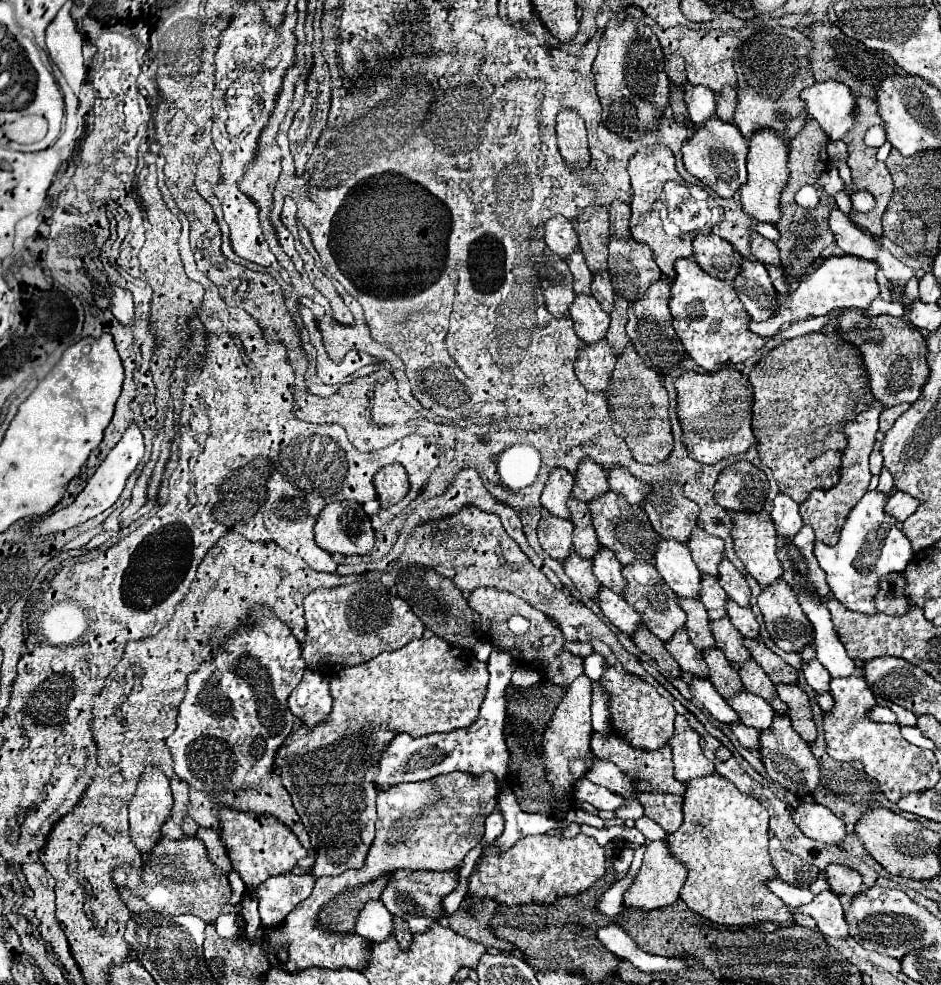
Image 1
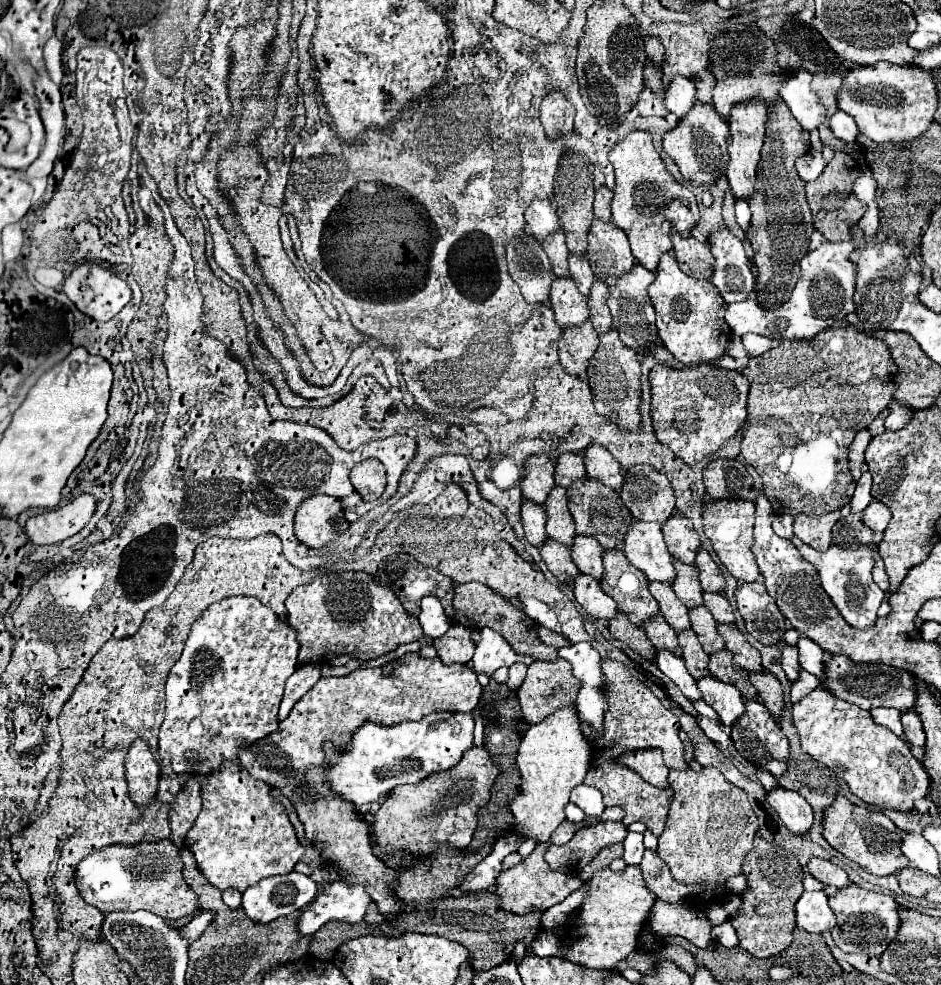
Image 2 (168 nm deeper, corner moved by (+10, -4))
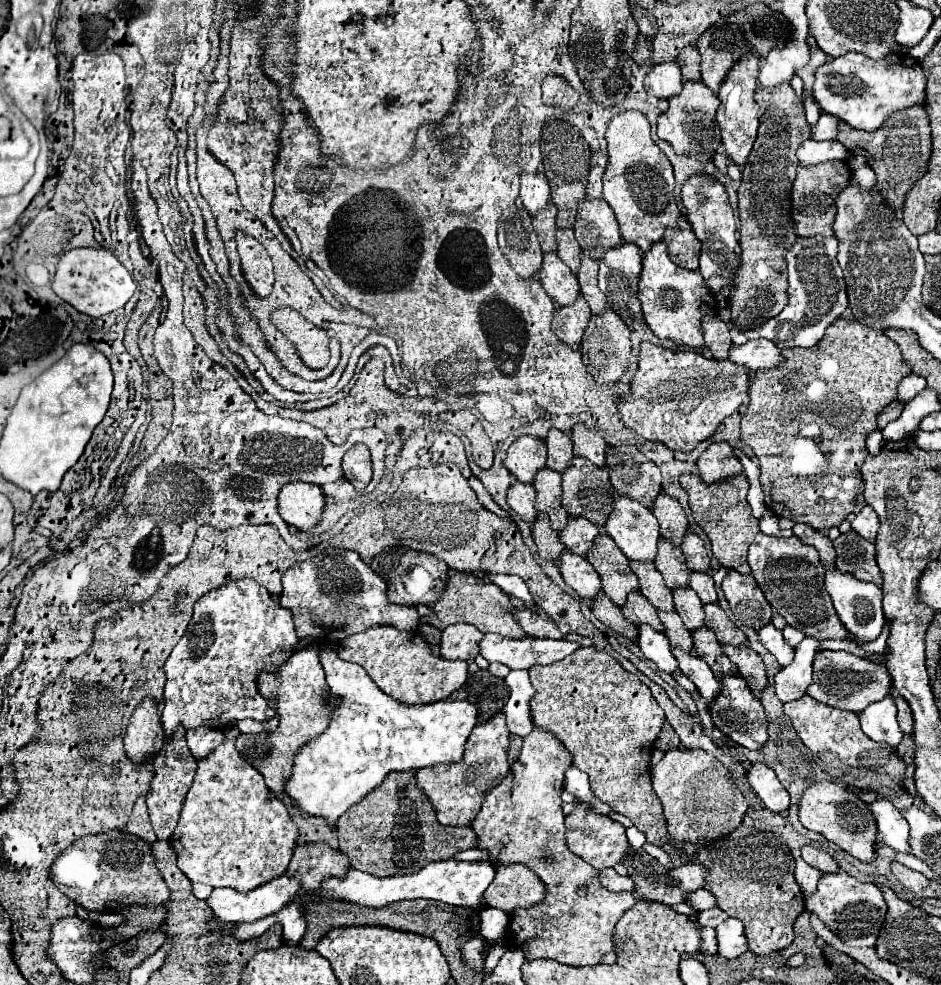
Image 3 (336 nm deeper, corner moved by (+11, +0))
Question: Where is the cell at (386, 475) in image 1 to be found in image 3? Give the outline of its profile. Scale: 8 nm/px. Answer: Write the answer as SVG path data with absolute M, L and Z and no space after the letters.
M356 444L344 454L342 470L344 470L344 478L356 490L366 488L366 484L370 482L370 476L372 476L372 462L370 462L370 452L366 450L364 444Z

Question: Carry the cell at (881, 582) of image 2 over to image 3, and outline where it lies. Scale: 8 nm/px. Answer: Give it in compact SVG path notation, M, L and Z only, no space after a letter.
M852 530L848 534L840 534L834 540L836 548L836 568L844 574L852 574L858 580L872 582L876 586L882 584L882 572L878 570L874 558L874 544L866 538L860 538Z

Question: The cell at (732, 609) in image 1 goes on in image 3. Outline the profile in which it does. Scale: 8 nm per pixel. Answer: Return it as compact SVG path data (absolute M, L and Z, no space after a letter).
M692 572L690 574L690 580L688 580L688 586L698 594L698 598L708 604L708 602L716 602L716 588L714 588L714 582L712 582L712 576L710 574L704 574L704 572Z

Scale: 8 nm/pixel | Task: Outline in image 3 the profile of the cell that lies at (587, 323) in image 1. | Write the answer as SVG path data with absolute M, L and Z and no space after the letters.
M556 252L544 254L542 268L538 270L538 276L540 276L544 290L556 304L566 306L570 302L576 302L576 298L580 294L578 280L570 272L570 268L556 256Z

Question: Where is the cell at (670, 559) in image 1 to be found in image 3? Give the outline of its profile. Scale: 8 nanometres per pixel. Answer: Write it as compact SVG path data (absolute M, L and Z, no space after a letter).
M616 498L604 524L616 546L630 560L652 560L656 554L660 526L652 510L632 498Z

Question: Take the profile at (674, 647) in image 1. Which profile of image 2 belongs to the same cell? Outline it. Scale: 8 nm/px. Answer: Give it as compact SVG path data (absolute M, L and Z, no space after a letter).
M655 616L653 622L645 622L643 624L647 638L651 640L651 644L659 650L669 650L675 656L681 656L681 648L677 642L677 634L675 630L671 630L671 626L667 624L667 620L663 616Z

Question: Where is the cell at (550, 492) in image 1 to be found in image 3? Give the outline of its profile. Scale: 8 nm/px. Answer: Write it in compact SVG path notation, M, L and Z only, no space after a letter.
M520 436L508 448L504 466L526 484L534 482L534 474L546 466L546 446L544 440L534 436Z

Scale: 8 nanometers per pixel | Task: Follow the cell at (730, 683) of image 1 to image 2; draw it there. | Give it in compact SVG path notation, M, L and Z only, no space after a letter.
M687 630L687 632L677 634L677 636L679 636L679 646L683 648L685 666L687 666L687 670L691 672L691 676L693 676L695 680L713 676L711 670L709 670L709 654L701 648L697 634L695 634L693 630Z

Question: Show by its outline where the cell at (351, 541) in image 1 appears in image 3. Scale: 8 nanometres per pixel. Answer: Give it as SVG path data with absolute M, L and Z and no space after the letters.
M286 482L278 494L278 512L286 524L310 530L322 516L324 494L320 486L306 482Z

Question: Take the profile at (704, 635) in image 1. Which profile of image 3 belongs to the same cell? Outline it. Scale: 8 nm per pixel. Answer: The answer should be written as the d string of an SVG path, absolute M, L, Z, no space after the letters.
M630 560L632 572L638 576L640 582L640 592L658 608L658 610L674 610L672 604L672 592L664 584L662 574L656 572L654 564L650 560Z

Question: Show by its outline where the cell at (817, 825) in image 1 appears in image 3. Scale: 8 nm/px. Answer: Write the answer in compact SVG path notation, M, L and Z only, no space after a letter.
M754 762L746 772L746 780L752 786L752 790L762 798L762 802L766 804L768 810L778 812L778 814L788 810L790 796L784 790L784 786L780 784L780 780L776 778L774 770L764 766L762 762Z

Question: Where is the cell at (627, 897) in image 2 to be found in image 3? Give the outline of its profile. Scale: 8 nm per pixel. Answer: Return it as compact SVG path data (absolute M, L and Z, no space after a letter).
M534 728L524 738L524 746L518 756L518 762L514 762L506 778L488 792L482 810L472 820L470 828L476 832L476 848L486 850L480 862L490 862L494 868L524 864L546 886L546 896L542 898L542 902L530 908L520 908L514 914L510 914L506 944L520 948L526 960L548 958L566 966L594 966L600 962L604 954L612 952L614 926L622 918L622 914L638 900L630 892L616 894L600 886L598 872L590 864L582 862L582 858L578 858L574 852L568 850L564 840L566 828L564 828L564 814L562 814L562 800L560 800L560 794L564 790L564 772L568 770L568 766L570 766L570 754L566 754L566 750L562 750L562 746L554 742L554 736Z

